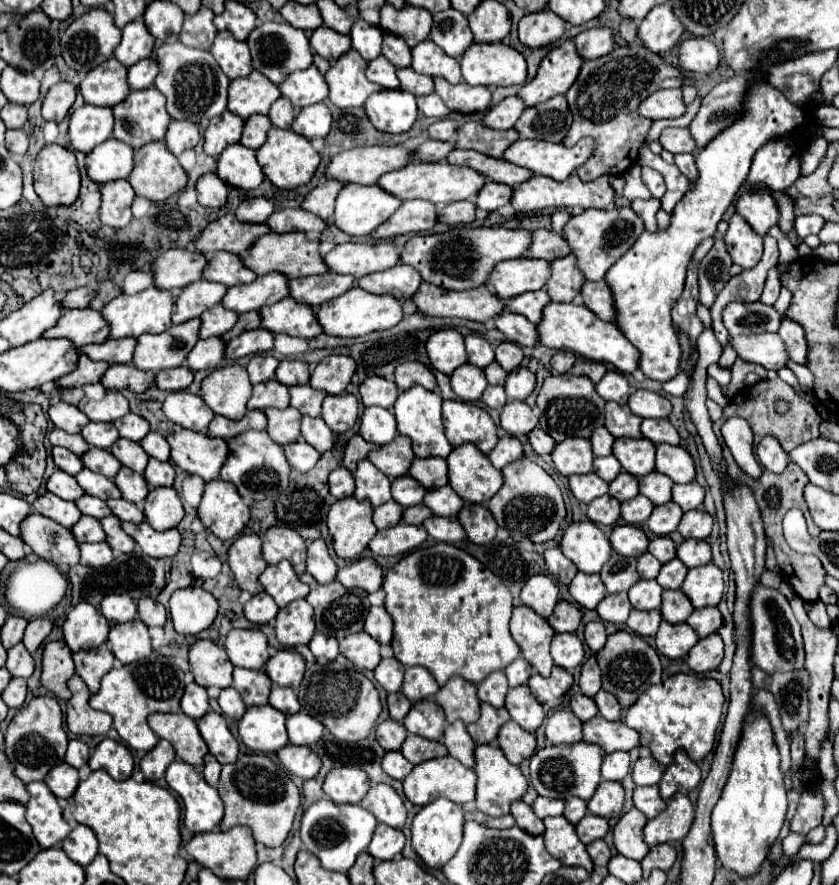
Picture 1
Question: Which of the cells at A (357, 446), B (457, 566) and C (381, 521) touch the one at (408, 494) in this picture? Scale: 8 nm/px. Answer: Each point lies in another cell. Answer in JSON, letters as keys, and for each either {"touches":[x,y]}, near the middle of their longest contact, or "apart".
{"A":"apart","B":"apart","C":{"touches":[398,503]}}

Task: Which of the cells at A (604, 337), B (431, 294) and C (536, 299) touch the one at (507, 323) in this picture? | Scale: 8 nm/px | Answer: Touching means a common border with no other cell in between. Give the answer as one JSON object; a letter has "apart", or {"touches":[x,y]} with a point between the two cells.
{"A":{"touches":[537,333]},"B":{"touches":[498,314]},"C":{"touches":[520,315]}}

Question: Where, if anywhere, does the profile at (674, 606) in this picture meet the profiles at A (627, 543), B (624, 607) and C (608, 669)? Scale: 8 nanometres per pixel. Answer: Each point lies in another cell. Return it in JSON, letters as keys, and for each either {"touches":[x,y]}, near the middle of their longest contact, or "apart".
{"A":"apart","B":"apart","C":"apart"}

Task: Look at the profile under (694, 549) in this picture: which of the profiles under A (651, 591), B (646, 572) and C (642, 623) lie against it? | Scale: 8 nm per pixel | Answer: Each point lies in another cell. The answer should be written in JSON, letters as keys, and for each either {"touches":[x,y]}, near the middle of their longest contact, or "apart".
{"A":"apart","B":"apart","C":"apart"}

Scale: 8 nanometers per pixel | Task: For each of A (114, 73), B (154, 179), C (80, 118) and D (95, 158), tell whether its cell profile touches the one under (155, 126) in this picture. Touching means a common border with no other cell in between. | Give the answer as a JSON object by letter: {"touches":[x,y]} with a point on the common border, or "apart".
{"A":{"touches":[123,99]},"B":{"touches":[149,142]},"C":{"touches":[114,121]},"D":{"touches":[123,142]}}

